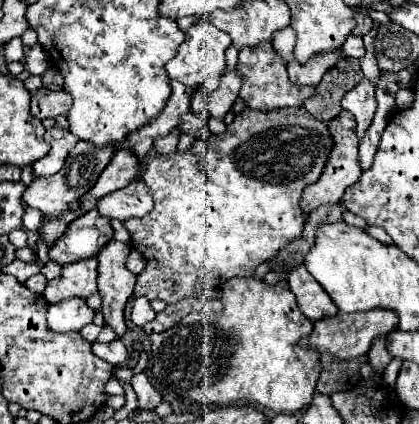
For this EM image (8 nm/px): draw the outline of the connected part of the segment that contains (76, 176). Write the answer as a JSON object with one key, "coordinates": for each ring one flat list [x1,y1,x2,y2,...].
{"coordinates":[[79,140,75,144,75,148,69,152,69,156,65,160,67,164,55,176,49,176,43,180,33,180,31,186,23,194,23,200,27,202,27,206,39,208,45,216,67,212,69,210,67,204,71,200,79,200,95,184,95,180,99,178,103,168,109,164,113,152,115,152,113,148,95,148,95,144,87,144,87,142]]}

